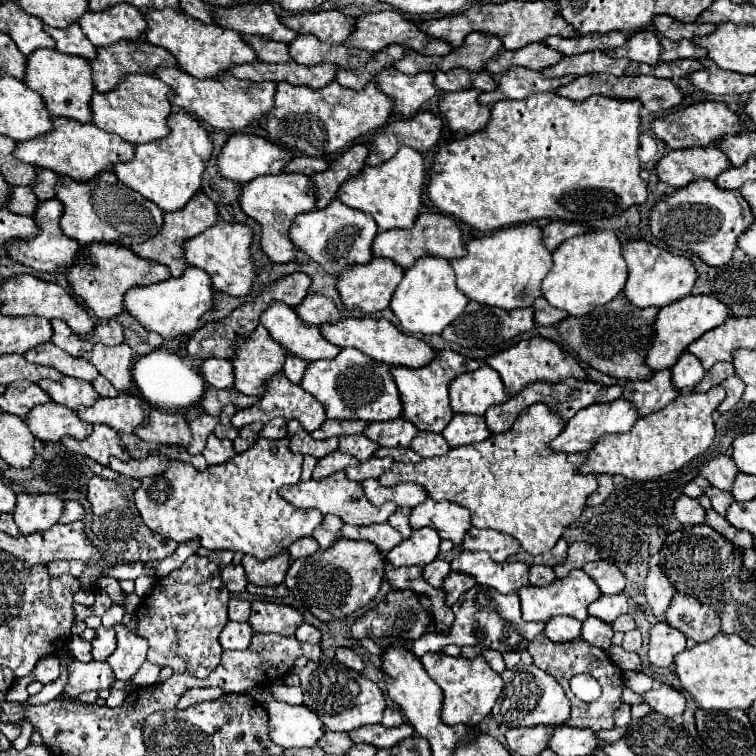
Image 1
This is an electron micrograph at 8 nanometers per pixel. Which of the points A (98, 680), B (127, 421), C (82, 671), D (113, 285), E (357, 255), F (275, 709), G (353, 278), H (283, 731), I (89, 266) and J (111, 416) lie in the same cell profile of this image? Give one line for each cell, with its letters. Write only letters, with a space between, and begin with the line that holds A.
A C
B J
D I
E
F H
G

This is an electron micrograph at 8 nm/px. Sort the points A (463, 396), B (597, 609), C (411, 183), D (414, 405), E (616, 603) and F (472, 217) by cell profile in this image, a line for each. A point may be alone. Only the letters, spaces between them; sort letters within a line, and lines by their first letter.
A
B E
C
D
F

